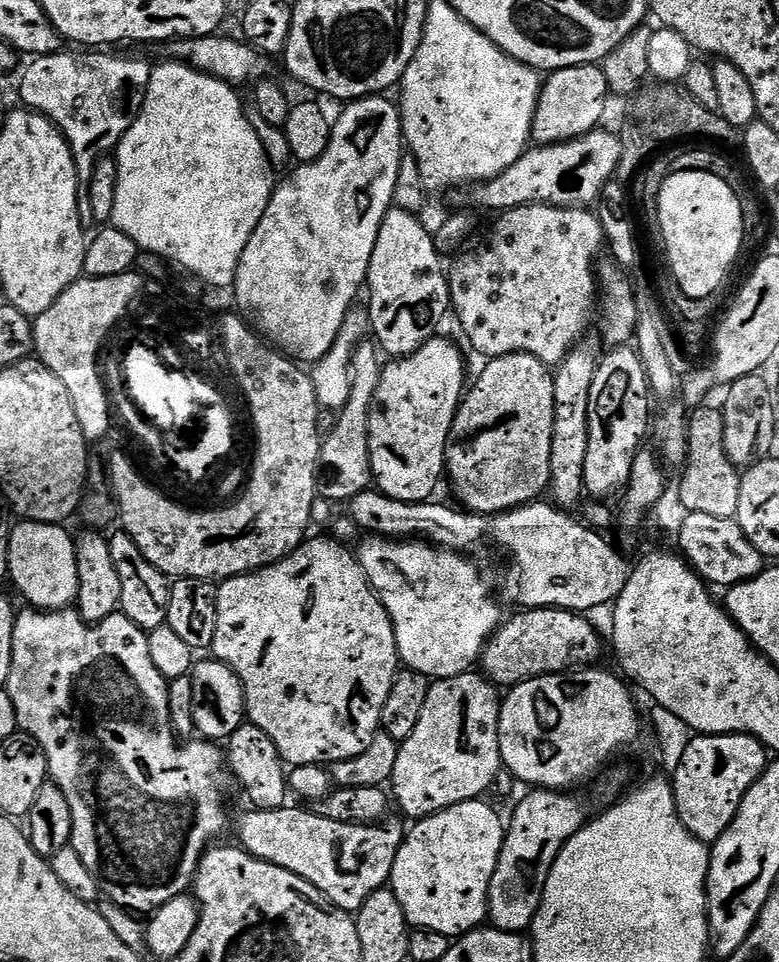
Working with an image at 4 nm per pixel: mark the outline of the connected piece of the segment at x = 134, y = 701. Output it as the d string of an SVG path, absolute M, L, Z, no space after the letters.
M24 606L24 609L16 612L12 635L12 661L8 671L6 690L10 694L10 702L14 702L14 710L18 710L19 731L28 733L40 743L40 749L48 759L48 774L51 783L58 785L62 794L66 794L66 802L70 802L72 815L70 846L76 851L78 858L86 862L86 870L90 870L99 891L109 901L132 914L141 914L140 912L151 914L166 902L170 902L170 898L185 895L193 887L200 859L215 841L212 839L222 835L224 827L228 824L228 812L223 804L224 792L220 789L224 772L226 776L226 760L221 749L220 752L216 749L219 747L215 743L203 738L192 738L187 742L181 742L178 739L178 734L170 722L168 681L162 674L158 674L153 660L150 659L148 633L134 622L130 622L130 618L126 618L119 610L110 614L110 618L102 622L87 624L72 606L55 610Z

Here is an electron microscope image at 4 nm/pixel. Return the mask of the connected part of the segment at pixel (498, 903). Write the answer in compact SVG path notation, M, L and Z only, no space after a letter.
M532 790L512 812L506 824L498 866L490 878L488 920L491 927L503 932L524 934L531 929L542 902L550 866L558 858L562 846L590 819L584 800L572 790Z

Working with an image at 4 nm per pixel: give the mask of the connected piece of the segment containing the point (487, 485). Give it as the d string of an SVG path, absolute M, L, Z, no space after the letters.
M525 352L494 356L485 364L488 365L473 384L471 381L460 401L444 462L446 480L452 483L453 494L460 499L459 507L478 516L494 516L539 501L548 491L550 442L554 438L554 372L534 354Z

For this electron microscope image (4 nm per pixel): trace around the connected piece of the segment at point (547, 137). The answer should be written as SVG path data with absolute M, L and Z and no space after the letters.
M583 64L559 68L540 85L540 97L532 123L532 140L537 145L561 144L597 131L608 108L610 93L606 74L600 64Z

